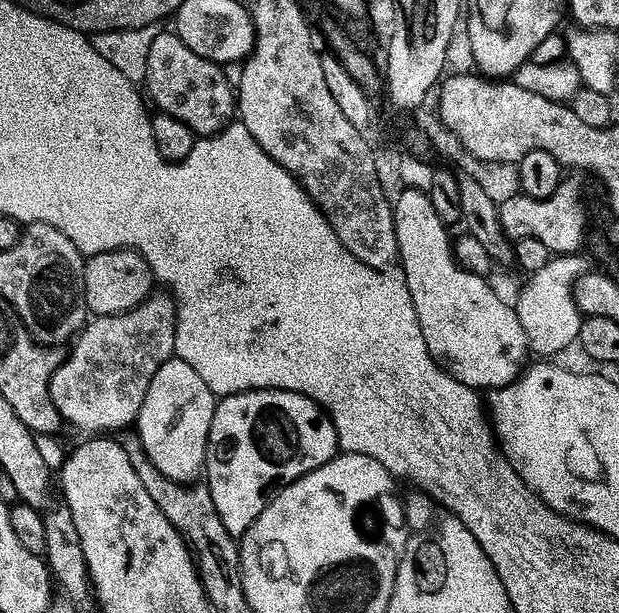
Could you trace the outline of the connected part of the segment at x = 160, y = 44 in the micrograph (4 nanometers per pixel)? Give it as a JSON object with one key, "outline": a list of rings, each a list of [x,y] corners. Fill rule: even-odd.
{"outline":[[[157,30],[150,54],[146,56],[146,77],[142,87],[151,106],[161,115],[178,117],[197,137],[217,135],[233,122],[237,114],[236,89],[223,66],[190,49],[176,36],[175,30]]]}

